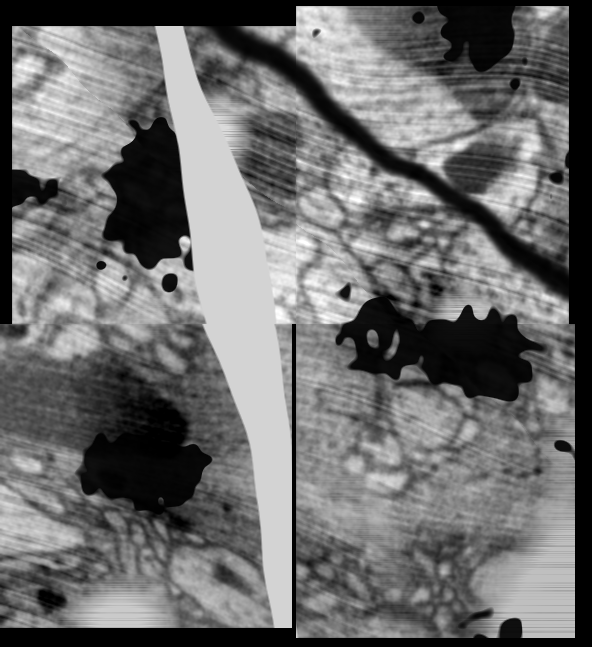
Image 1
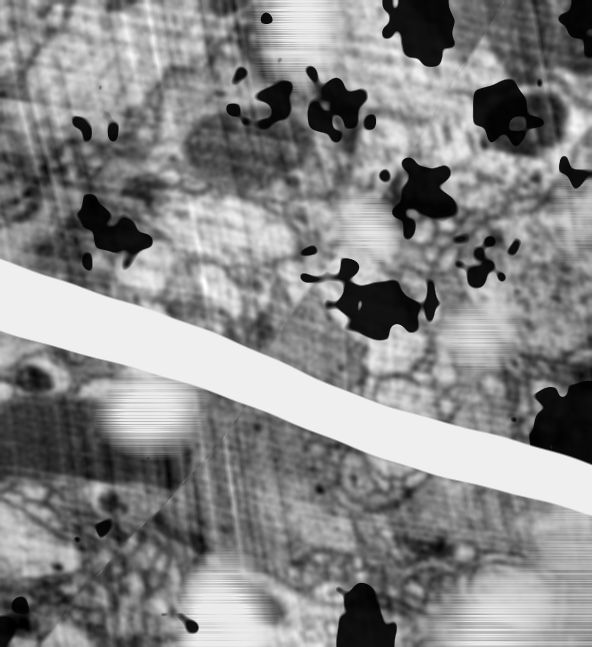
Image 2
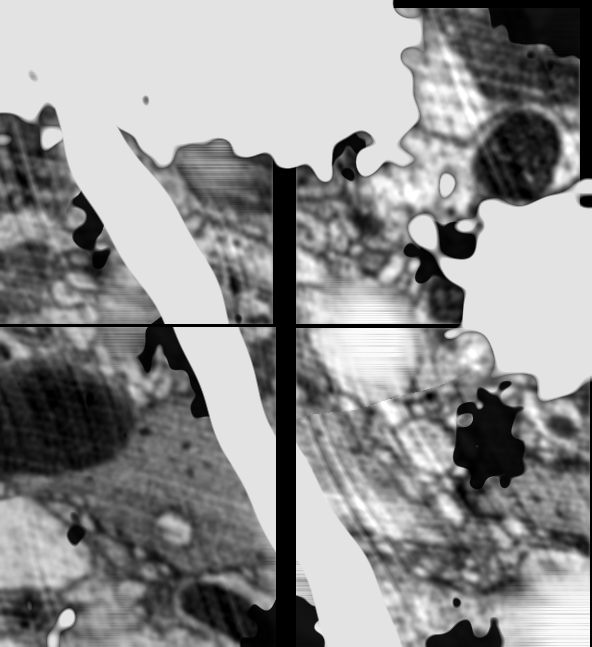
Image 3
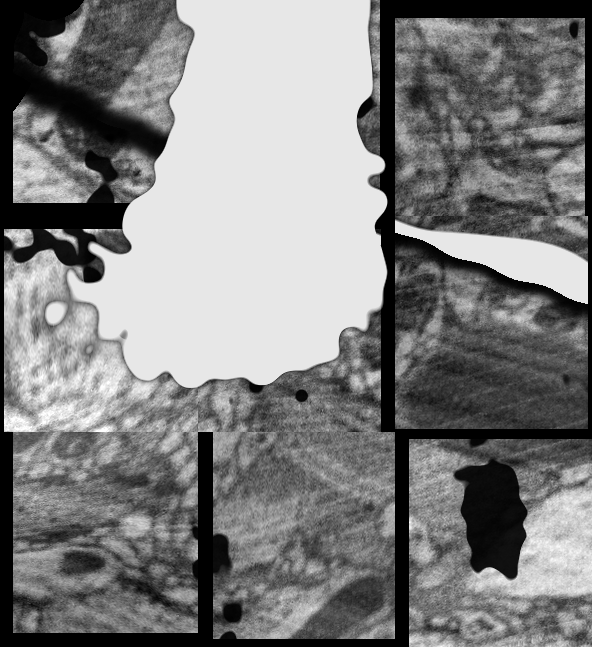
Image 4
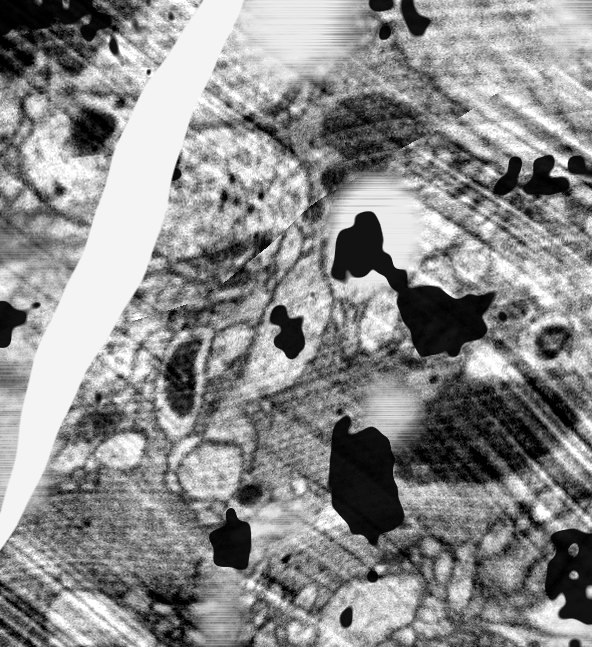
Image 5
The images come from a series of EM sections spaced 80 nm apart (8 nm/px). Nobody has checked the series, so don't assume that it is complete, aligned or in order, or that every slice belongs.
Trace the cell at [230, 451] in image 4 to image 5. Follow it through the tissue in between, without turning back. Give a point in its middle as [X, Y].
[211, 472]

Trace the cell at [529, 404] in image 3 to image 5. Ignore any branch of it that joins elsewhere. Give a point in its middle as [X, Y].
[72, 456]

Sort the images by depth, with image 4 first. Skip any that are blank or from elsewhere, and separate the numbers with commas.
4, 3, 2, 1, 5

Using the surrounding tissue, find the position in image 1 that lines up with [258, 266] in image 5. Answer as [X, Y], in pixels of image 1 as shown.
[362, 218]

